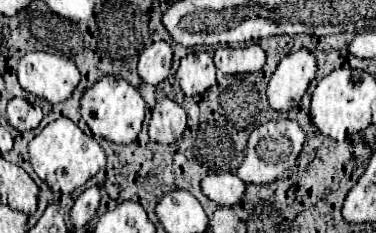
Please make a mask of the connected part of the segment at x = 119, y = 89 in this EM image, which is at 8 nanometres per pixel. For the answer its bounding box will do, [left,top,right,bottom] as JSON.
[80,77,146,145]

